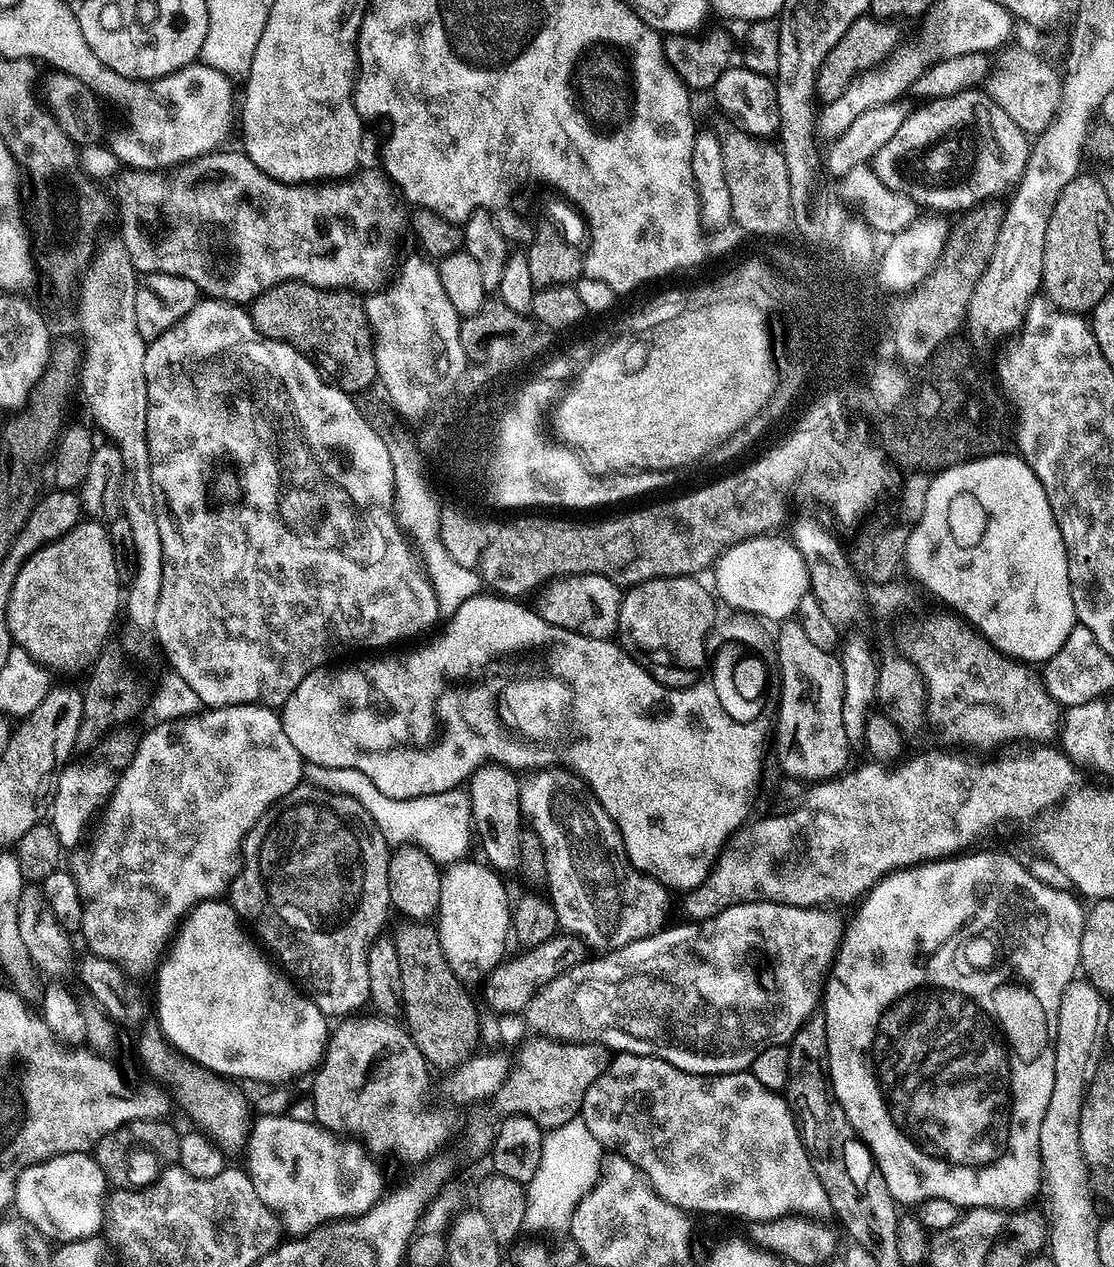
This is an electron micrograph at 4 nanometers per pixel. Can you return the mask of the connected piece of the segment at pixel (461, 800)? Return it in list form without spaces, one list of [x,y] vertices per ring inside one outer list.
[[[308,764],[306,776],[318,788],[334,794],[346,794],[362,802],[390,846],[417,844],[437,862],[463,861],[469,855],[468,847],[471,844],[473,847],[472,807],[467,791],[460,788],[451,788],[442,794],[426,794],[422,798],[399,800],[386,798],[386,794],[382,794],[382,790],[378,790],[378,786],[374,786],[374,782],[370,782],[370,778],[366,778],[366,774],[357,768],[327,768],[321,764]]]

